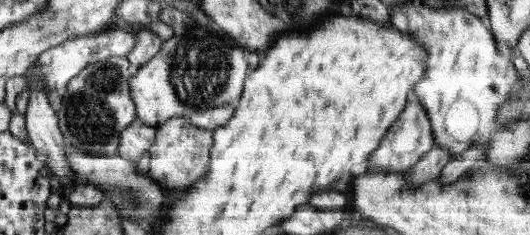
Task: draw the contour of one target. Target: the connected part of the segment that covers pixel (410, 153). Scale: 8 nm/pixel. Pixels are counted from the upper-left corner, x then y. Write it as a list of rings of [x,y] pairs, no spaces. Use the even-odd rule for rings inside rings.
[[[417,97],[411,99],[411,105],[407,105],[407,111],[395,121],[395,127],[383,137],[383,143],[375,153],[369,157],[369,167],[373,169],[385,169],[385,171],[409,171],[413,165],[421,161],[425,153],[435,149],[437,139],[431,133],[431,121],[423,109],[423,103],[419,103]]]

